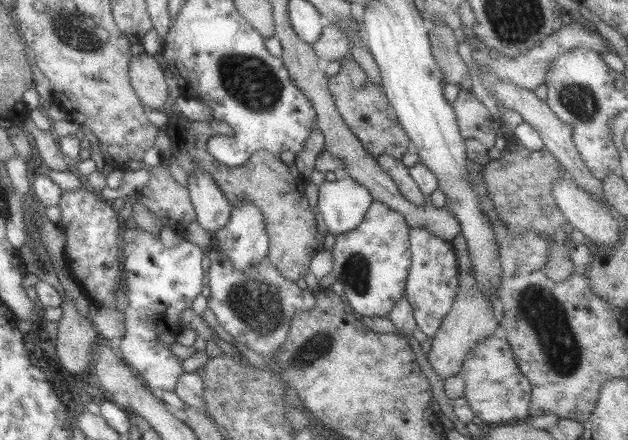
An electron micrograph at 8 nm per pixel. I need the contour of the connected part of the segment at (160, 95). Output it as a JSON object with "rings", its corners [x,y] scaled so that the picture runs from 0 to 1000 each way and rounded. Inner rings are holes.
{"rings":[[[228,118],[207,134],[204,157],[204,180],[220,230],[232,250],[258,250],[268,209],[255,145]]]}

